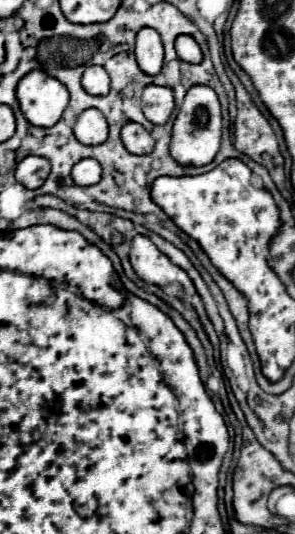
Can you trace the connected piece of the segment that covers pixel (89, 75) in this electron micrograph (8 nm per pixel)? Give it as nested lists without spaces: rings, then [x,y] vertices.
[[[89,65],[81,77],[81,85],[91,95],[105,95],[109,93],[109,75],[99,65]]]

